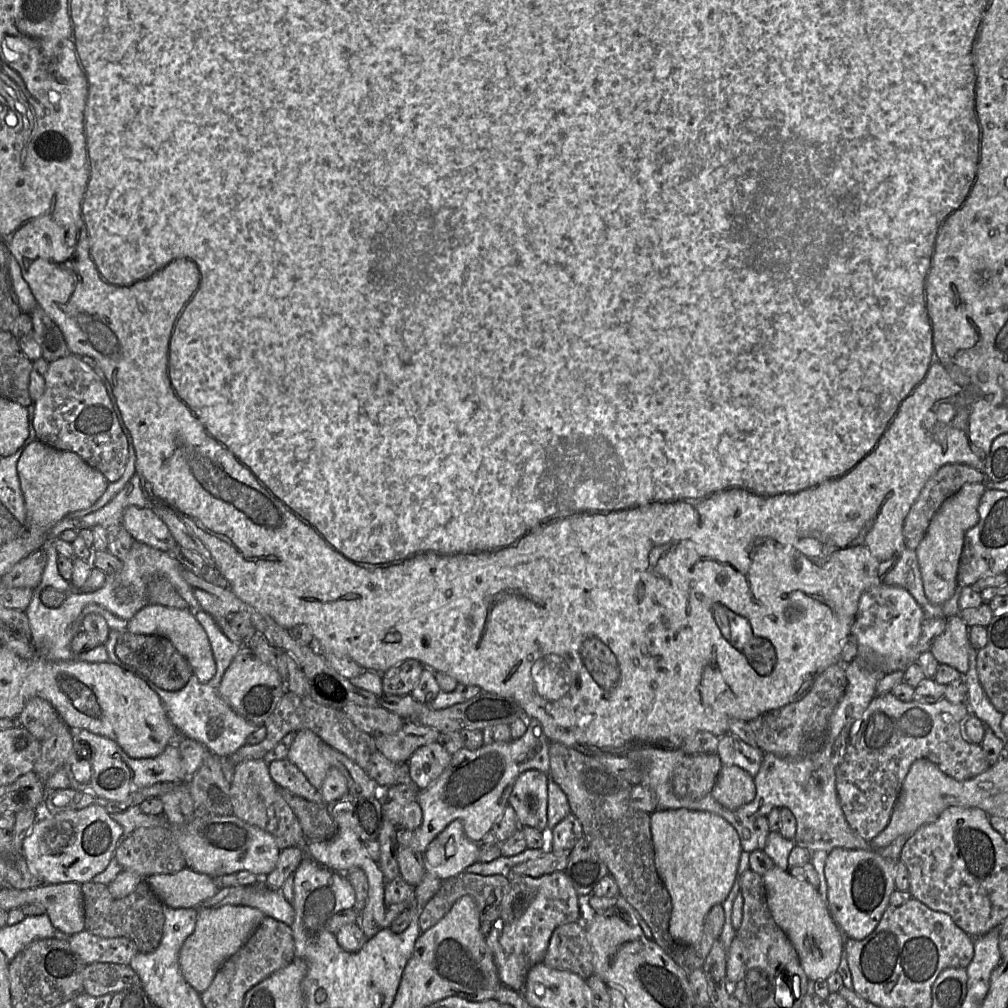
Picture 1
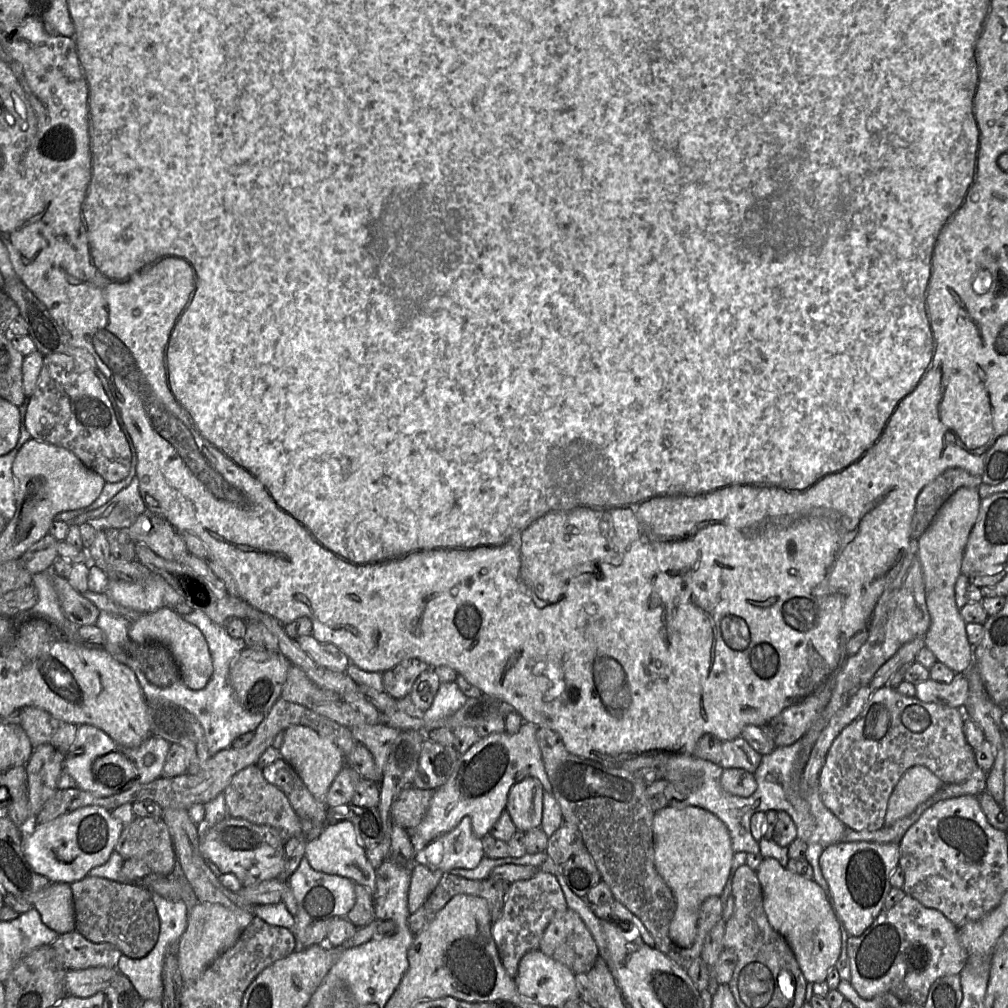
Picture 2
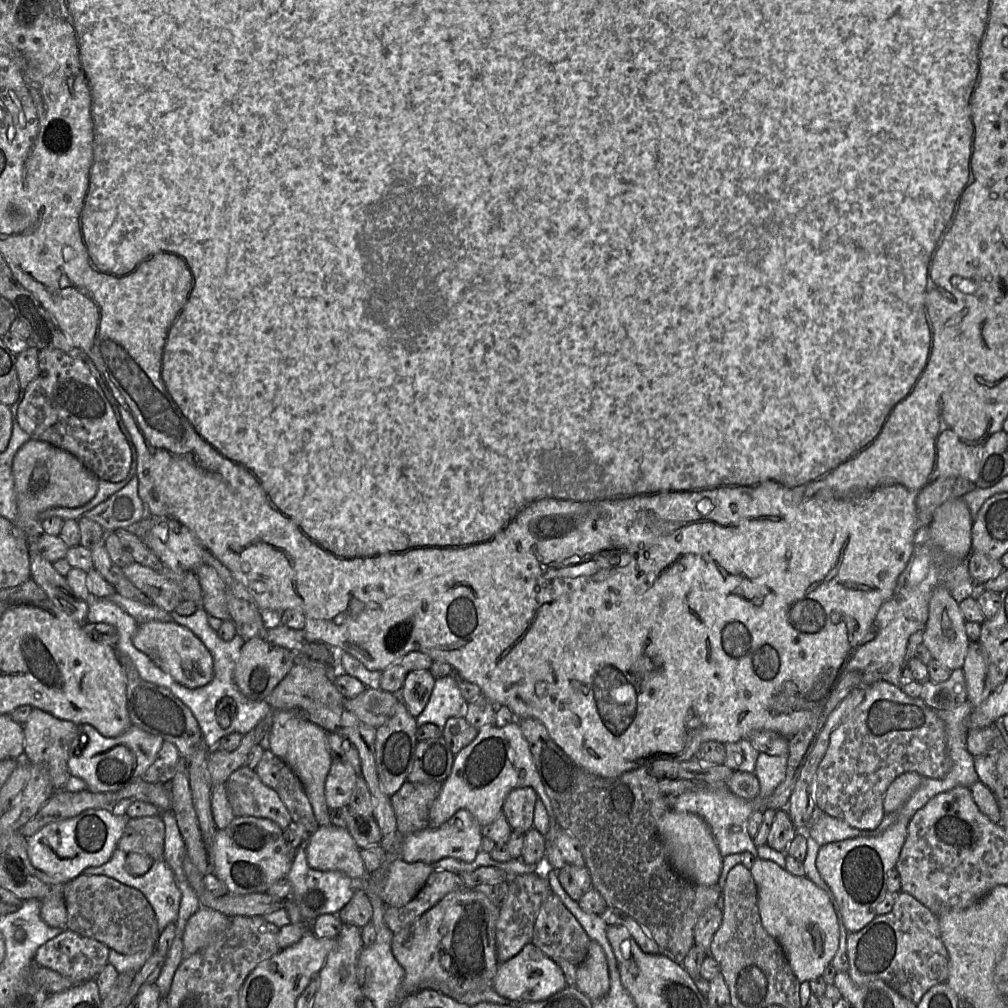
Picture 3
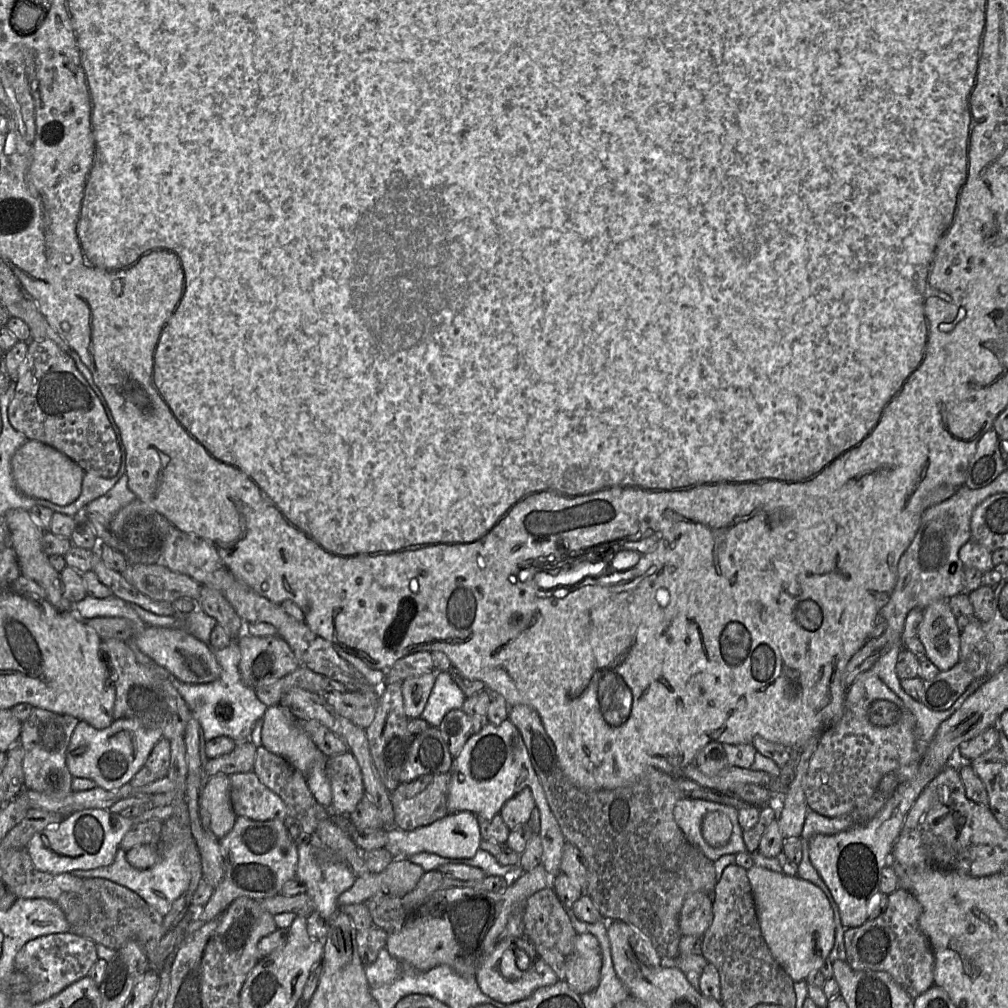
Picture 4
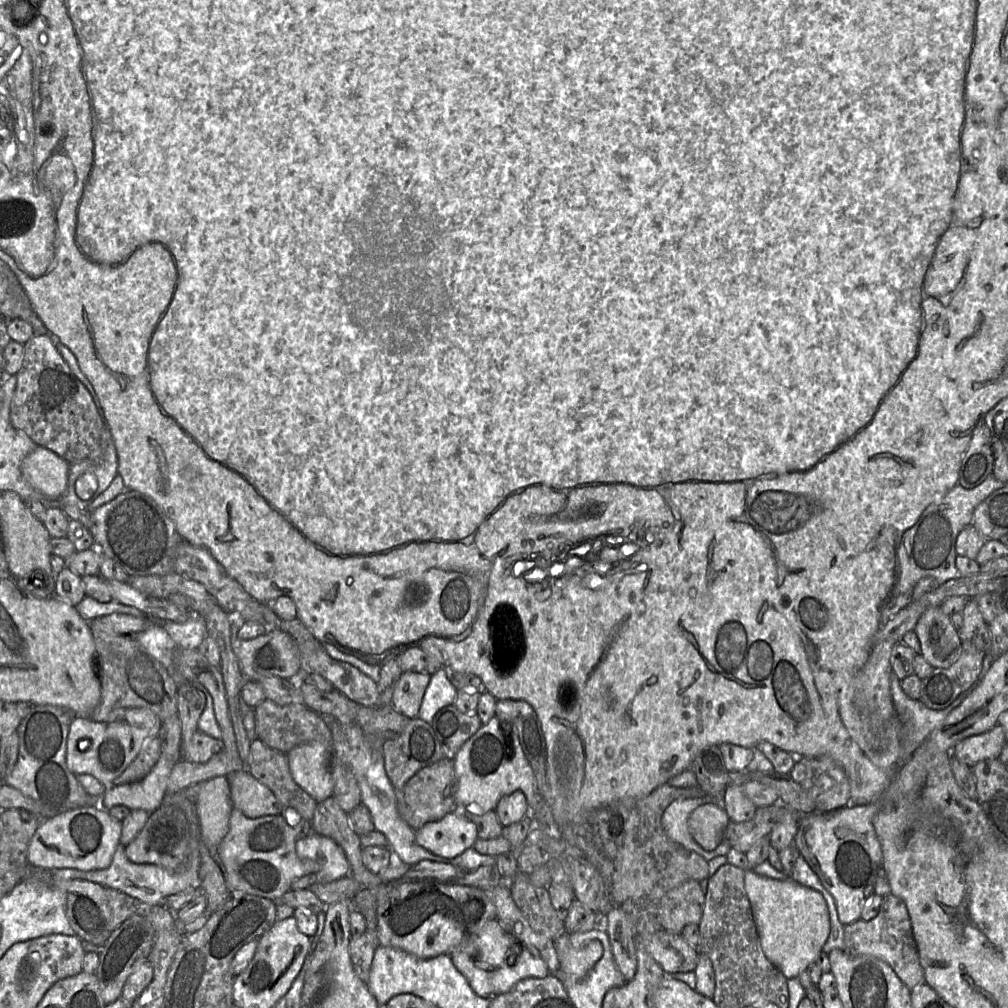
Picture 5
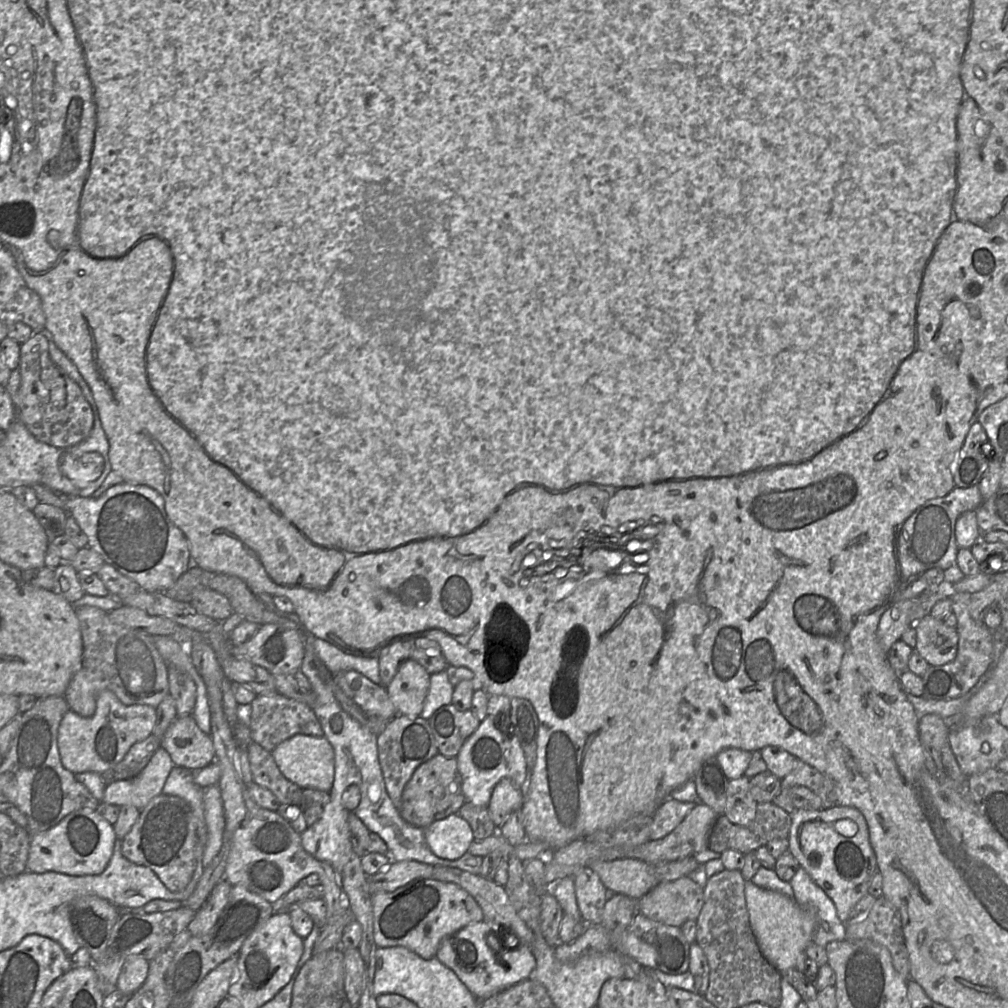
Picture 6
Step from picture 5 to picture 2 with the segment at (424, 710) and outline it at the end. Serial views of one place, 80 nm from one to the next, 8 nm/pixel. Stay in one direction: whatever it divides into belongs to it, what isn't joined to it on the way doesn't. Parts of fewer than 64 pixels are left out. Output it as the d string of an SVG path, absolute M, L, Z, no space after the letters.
M440 683L429 709L424 712L425 724L438 721L452 715L467 702L467 697L461 692L457 683Z

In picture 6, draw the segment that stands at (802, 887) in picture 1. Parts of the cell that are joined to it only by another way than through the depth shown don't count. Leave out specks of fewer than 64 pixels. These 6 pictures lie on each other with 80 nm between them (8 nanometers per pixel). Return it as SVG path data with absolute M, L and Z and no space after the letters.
M752 880L745 882L745 897L751 928L764 958L779 972L799 968L808 944L813 941L814 915L793 898L758 887Z

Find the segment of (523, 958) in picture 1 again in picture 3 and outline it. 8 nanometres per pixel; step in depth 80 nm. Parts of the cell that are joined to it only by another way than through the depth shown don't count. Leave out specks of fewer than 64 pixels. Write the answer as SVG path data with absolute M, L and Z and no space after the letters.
M546 868L543 871L525 873L511 878L508 892L500 907L499 918L496 924L496 955L499 963L508 961L528 943L531 943L533 927L543 901L552 893L546 877Z

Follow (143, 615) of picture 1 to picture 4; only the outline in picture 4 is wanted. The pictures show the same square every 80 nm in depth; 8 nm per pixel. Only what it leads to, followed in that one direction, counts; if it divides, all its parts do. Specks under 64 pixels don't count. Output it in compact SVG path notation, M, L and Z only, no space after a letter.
M147 626L137 635L135 643L141 652L181 682L206 684L217 680L220 676L220 666L210 646L184 629Z

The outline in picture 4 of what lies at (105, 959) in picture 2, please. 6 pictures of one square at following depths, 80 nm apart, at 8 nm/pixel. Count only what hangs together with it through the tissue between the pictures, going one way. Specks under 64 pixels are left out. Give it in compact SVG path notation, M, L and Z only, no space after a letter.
M70 932L55 933L28 941L15 957L15 969L29 976L30 999L39 1004L88 976L98 959L99 947L94 941Z

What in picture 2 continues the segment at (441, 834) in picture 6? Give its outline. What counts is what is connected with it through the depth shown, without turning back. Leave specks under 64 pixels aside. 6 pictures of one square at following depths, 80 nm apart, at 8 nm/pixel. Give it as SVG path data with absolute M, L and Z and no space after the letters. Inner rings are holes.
M464 816L452 830L433 839L424 849L415 852L414 861L415 863L425 865L431 869L437 869L443 873L450 873L455 868L475 868L484 856L482 840L474 835L470 817ZM429 845L435 845L436 848L437 845L442 845L441 852L440 854L438 853L438 864L436 865L431 865L430 863L432 862L426 857L426 851Z

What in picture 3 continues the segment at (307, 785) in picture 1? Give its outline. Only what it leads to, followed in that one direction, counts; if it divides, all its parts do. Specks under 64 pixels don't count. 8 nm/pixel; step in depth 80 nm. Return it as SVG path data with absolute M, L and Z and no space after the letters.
M264 750L255 768L261 781L282 798L292 821L302 824L310 834L320 827L311 802L298 776L270 750Z

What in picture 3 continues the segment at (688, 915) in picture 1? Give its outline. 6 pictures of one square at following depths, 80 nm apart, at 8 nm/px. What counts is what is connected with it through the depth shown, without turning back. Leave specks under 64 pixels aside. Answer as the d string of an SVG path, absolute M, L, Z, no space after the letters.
M671 808L660 818L658 829L670 863L680 875L701 885L718 884L723 856L711 828L701 816L691 812L678 812Z

